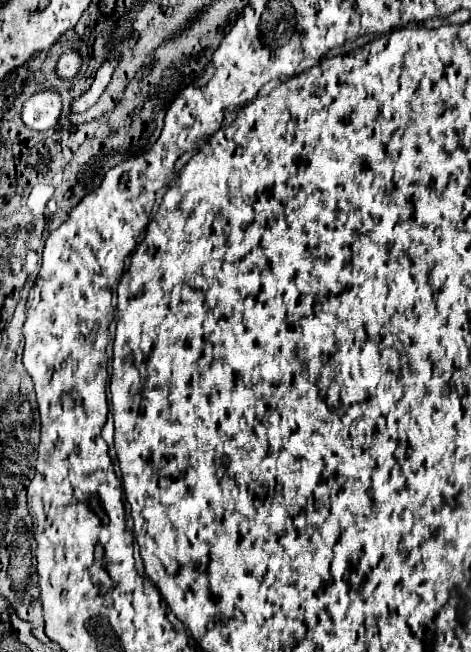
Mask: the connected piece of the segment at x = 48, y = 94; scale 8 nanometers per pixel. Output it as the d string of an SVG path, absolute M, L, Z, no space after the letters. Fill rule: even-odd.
M54 89L36 91L22 107L22 121L32 131L48 131L56 127L62 111L62 99Z

